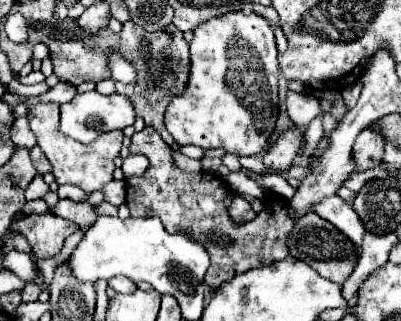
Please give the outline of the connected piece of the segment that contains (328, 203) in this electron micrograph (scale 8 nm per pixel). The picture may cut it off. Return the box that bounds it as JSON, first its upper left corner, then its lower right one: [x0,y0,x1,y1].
[312,196,364,246]

